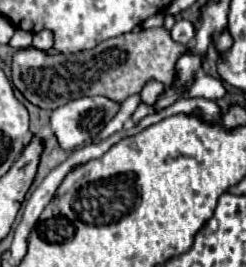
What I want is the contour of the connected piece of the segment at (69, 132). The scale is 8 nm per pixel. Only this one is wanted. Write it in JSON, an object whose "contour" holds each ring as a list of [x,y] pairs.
{"contour":[[[80,97],[52,111],[50,129],[56,135],[58,145],[72,151],[90,143],[92,137],[116,115],[116,109],[120,109],[120,105],[106,97]]]}

